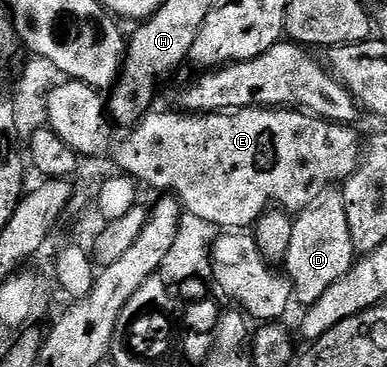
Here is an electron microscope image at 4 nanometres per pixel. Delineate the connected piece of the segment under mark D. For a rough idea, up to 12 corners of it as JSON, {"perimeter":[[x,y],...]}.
{"perimeter":[[342,195],[294,217],[293,296],[317,302],[357,259]]}

